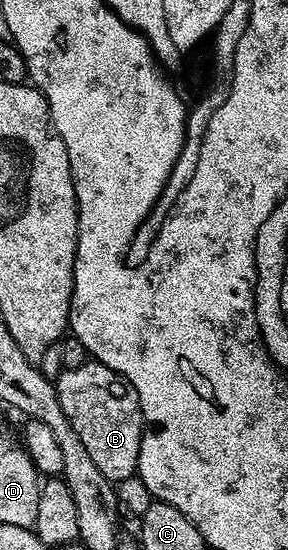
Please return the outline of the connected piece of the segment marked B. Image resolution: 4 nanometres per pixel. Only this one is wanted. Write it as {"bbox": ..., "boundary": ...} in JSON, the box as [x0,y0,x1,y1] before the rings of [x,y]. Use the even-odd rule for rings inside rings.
{"bbox":[56,359,142,483],"boundary":[[[93,359],[80,367],[63,368],[56,378],[56,388],[60,408],[68,415],[72,431],[76,431],[80,443],[84,443],[100,475],[115,483],[133,478],[138,471],[142,438],[140,399],[134,388],[119,373]]]}

